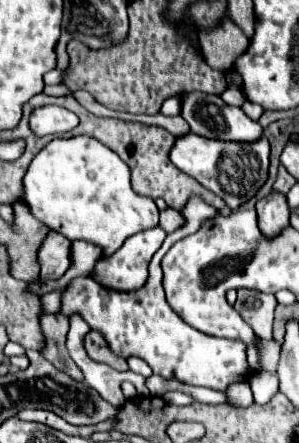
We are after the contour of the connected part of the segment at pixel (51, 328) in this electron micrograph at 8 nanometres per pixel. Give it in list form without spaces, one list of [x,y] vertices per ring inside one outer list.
[[[59,312],[49,314],[41,319],[41,325],[43,325],[45,339],[47,339],[47,349],[45,349],[43,357],[45,357],[47,361],[51,361],[57,369],[61,369],[61,371],[65,371],[67,375],[71,375],[73,379],[83,381],[81,369],[79,369],[79,367],[75,365],[75,361],[69,357],[66,348],[66,335],[70,326],[69,318]]]

